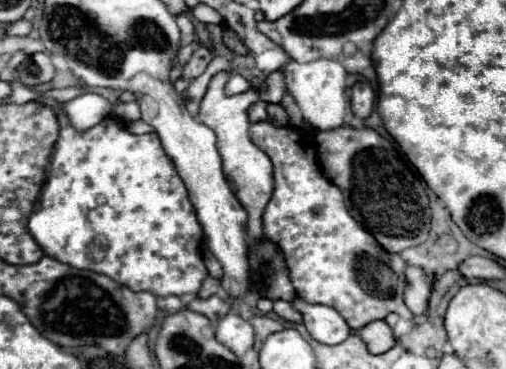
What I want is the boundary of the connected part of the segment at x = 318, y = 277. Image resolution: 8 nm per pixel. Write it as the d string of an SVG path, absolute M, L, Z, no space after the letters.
M269 122L251 124L249 138L271 158L275 168L275 190L263 212L263 234L281 246L297 296L307 304L325 304L335 308L353 330L385 318L389 312L395 312L405 320L413 320L411 310L403 302L407 264L399 254L383 250L383 246L379 246L379 242L351 218L341 190L323 176L317 164L313 138L295 128L277 128Z

